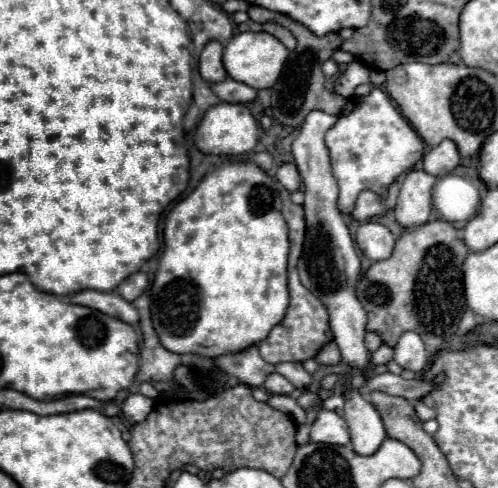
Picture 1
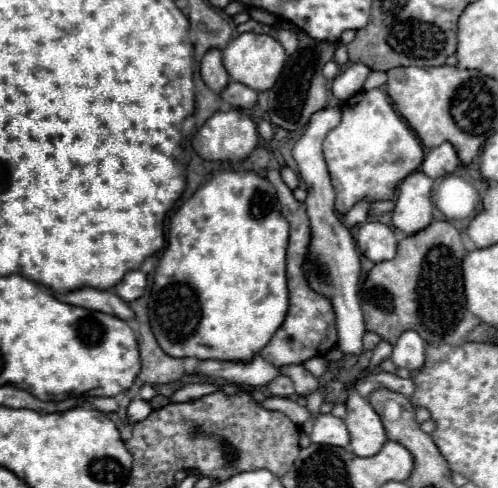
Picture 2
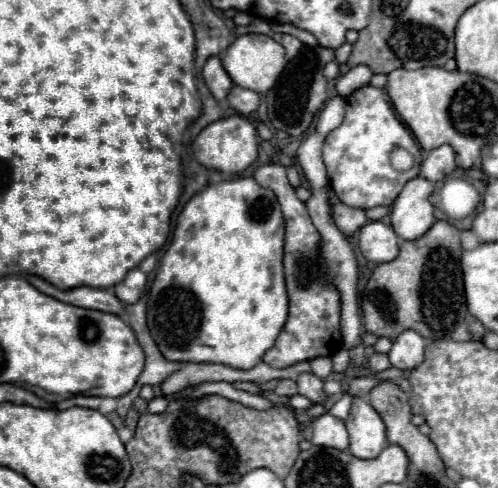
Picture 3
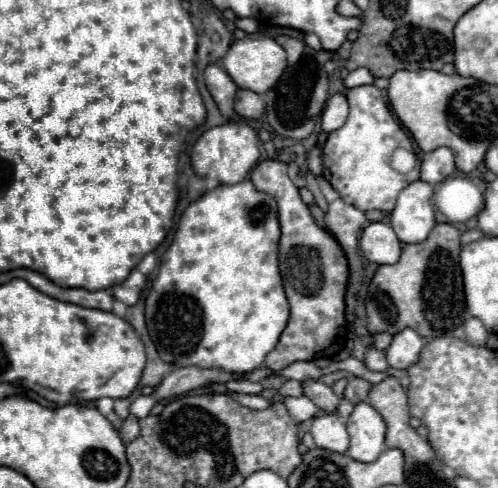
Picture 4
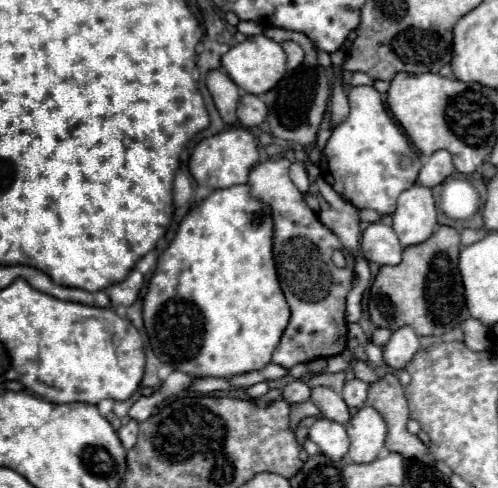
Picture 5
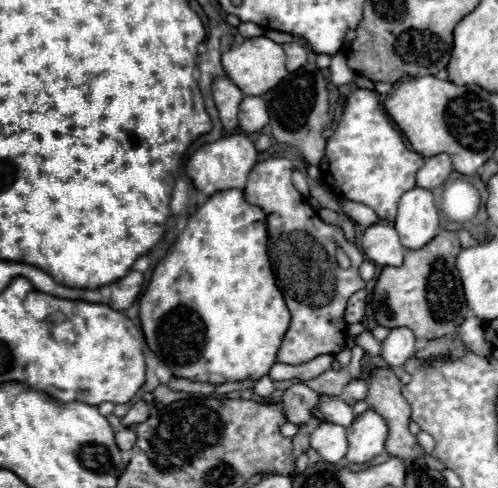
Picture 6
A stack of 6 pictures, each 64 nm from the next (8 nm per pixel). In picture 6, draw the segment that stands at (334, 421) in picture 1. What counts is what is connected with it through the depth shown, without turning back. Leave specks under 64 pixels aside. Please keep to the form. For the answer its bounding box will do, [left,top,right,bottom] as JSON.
[310,422,348,464]

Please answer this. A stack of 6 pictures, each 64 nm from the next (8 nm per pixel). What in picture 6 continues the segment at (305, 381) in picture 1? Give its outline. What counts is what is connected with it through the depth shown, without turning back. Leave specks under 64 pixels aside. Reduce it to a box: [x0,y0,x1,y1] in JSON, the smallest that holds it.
[318,394,354,426]

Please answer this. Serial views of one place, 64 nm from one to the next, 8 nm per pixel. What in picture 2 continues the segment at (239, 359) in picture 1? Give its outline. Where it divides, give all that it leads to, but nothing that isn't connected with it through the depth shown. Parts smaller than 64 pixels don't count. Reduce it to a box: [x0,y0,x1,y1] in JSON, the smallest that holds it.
[196,354,280,388]

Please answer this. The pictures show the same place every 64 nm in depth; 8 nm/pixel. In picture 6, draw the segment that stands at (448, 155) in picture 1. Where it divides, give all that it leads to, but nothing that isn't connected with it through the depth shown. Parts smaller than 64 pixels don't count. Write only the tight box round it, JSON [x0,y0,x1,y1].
[416,154,452,188]

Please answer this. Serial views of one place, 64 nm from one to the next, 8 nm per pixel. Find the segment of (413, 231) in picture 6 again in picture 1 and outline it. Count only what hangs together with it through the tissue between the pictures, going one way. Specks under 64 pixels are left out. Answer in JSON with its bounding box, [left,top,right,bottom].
[394,170,434,228]

